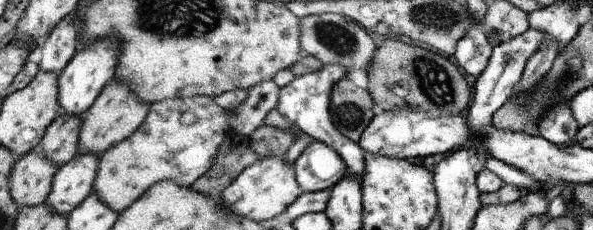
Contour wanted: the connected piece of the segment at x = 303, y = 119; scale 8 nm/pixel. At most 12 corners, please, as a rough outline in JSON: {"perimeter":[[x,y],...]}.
{"perimeter":[[341,64],[279,88],[275,109],[289,124],[342,156],[361,180],[366,154],[333,126],[331,90]]}

